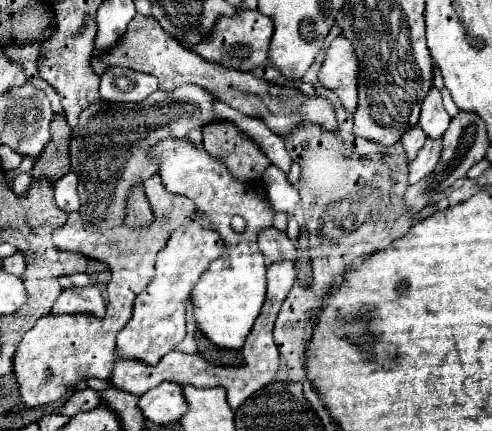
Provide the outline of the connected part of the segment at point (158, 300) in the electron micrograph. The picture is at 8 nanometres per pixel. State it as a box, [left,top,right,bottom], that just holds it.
[118,212,224,366]

